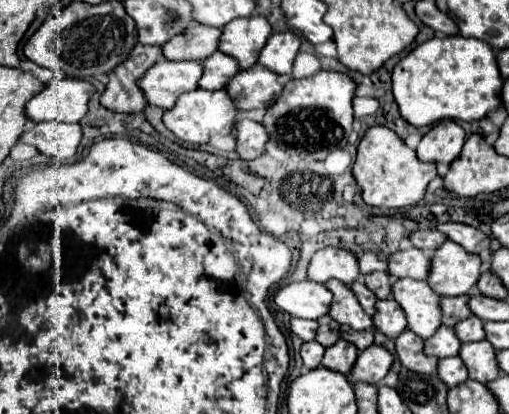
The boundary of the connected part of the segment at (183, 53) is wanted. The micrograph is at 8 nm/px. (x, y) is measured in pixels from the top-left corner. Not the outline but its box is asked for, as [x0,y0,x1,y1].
[162,24,222,60]

